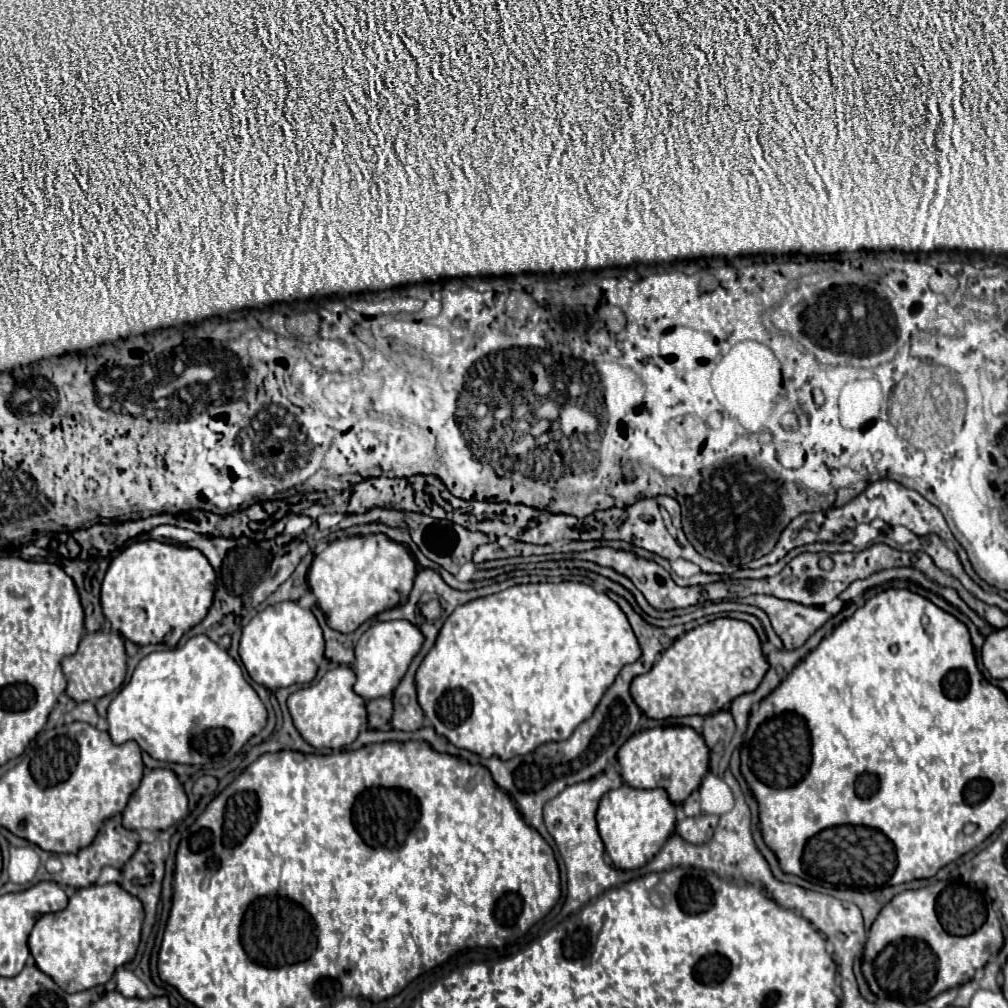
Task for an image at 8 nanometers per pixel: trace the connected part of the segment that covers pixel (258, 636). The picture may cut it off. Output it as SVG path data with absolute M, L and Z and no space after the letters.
M291 600L267 606L255 614L243 628L239 644L239 656L249 676L269 690L311 682L317 676L319 664L323 660L323 650L325 638L315 614Z

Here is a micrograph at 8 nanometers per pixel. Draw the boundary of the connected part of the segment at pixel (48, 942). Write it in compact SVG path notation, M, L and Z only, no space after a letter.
M91 884L79 888L65 910L43 914L29 936L31 954L47 976L65 992L81 992L111 980L117 966L135 958L143 924L143 904L119 884Z

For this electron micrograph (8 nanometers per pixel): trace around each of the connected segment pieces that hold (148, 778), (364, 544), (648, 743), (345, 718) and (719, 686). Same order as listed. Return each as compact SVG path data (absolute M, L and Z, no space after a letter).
M155 768L147 770L139 788L131 794L123 814L121 814L121 824L127 830L151 830L151 832L161 832L173 826L177 820L181 820L187 814L187 794L183 790L183 784L175 776L175 772L167 768Z
M385 534L351 536L331 542L313 558L307 582L323 610L327 624L343 634L355 632L365 620L401 604L413 588L415 558L407 546L391 540Z
M657 726L635 732L617 752L623 782L633 788L665 788L675 804L681 804L699 788L709 770L709 748L691 726Z
M337 666L329 670L317 684L297 690L289 696L287 706L299 734L315 748L341 748L349 746L357 734L361 724L367 720L365 700L355 694L355 672L349 666Z
M717 618L679 636L647 674L633 680L633 698L637 706L655 720L691 714L707 716L727 710L731 700L753 692L767 670L769 662L761 650L755 628L743 620Z

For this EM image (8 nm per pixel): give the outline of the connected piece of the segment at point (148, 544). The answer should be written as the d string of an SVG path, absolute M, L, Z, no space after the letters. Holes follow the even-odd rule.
M141 540L127 546L111 562L101 586L101 606L111 628L119 630L131 642L145 646L162 644L166 638L167 645L177 646L181 636L207 616L213 604L213 594L215 570L197 548L163 544L157 540ZM199 588L205 592L203 616L195 612Z

